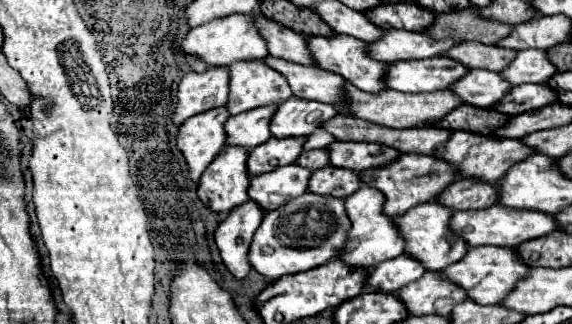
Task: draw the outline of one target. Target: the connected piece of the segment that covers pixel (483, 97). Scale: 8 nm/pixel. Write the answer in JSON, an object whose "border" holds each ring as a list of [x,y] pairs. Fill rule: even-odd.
{"border":[[[470,70],[464,78],[460,78],[454,86],[450,86],[466,104],[478,108],[490,108],[500,98],[504,98],[512,86],[510,82],[502,82],[502,74],[492,70]]]}

